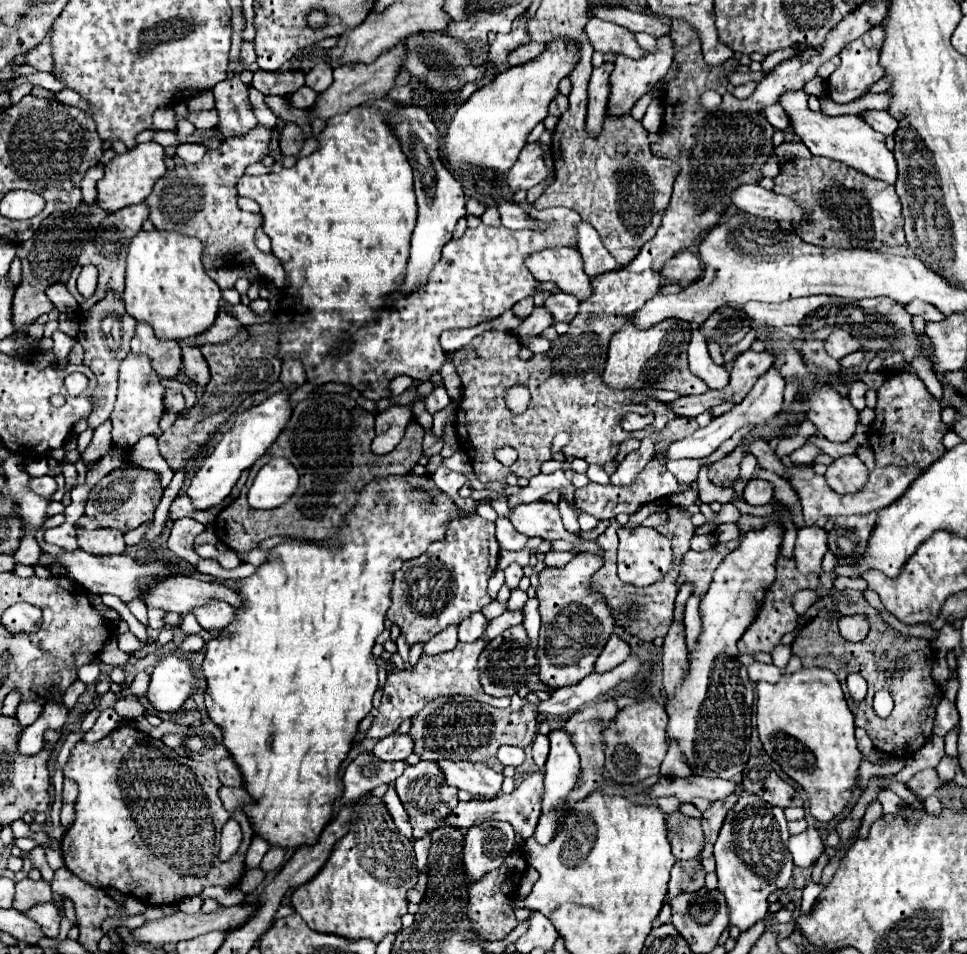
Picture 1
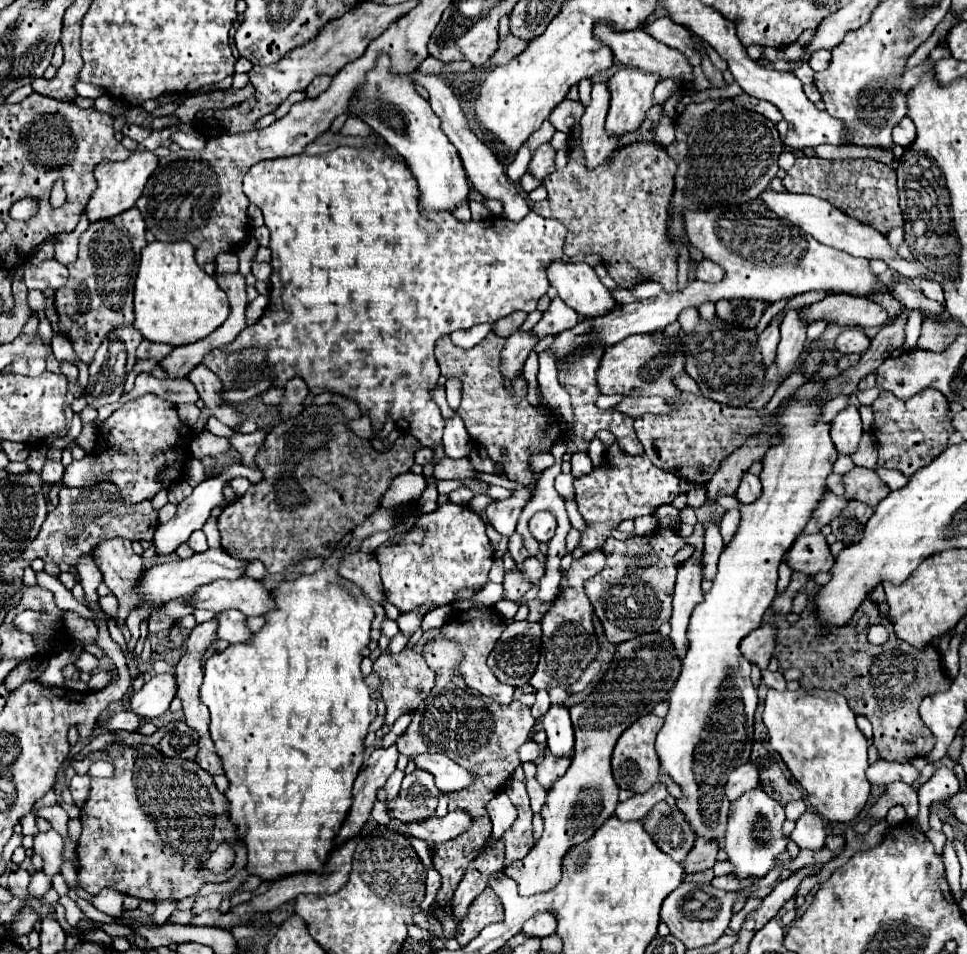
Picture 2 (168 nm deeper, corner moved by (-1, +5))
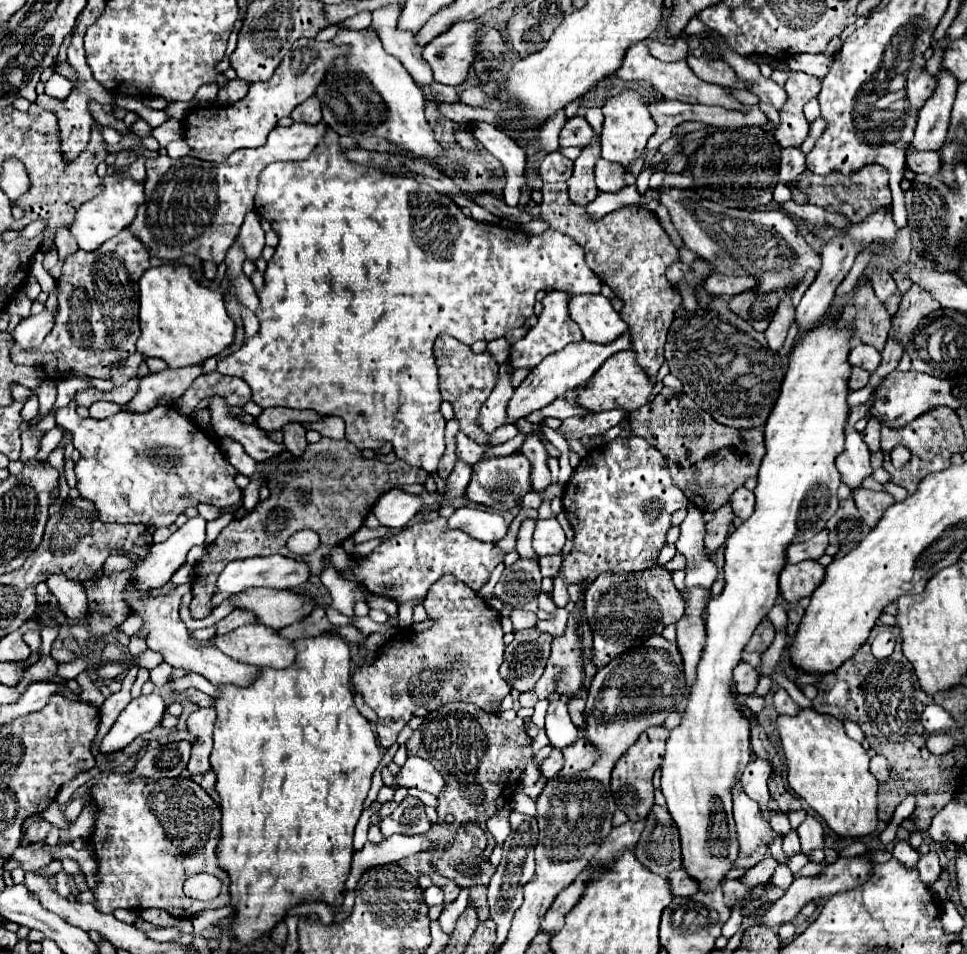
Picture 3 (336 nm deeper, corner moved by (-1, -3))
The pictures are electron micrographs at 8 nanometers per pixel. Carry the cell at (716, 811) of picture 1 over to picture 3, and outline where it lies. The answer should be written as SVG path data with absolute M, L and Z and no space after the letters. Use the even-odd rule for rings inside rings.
M679 869L679 871L673 871L667 875L669 879L669 885L671 885L671 895L673 897L689 897L689 895L695 895L699 891L699 885L695 879L691 879L685 869Z

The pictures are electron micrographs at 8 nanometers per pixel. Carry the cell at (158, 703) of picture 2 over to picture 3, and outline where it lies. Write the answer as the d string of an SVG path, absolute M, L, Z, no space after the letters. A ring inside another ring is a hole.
M141 695L139 699L133 699L117 717L115 725L111 731L103 737L99 745L101 755L109 755L115 751L125 749L129 743L133 743L139 735L153 731L159 723L165 729L177 727L177 719L171 717L168 712L165 713L165 701L157 695ZM163 717L163 721L161 721Z

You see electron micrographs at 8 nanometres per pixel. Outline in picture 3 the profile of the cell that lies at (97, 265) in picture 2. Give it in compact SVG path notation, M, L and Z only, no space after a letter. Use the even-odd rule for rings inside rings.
M123 229L121 235L115 235L113 239L105 241L103 247L97 251L85 253L77 251L69 255L63 263L63 275L59 279L59 309L57 309L57 321L53 331L45 337L41 347L37 351L25 351L23 347L17 347L17 343L11 349L11 361L17 365L29 365L29 367L43 367L49 379L65 379L65 375L83 373L87 377L99 377L109 379L111 367L135 351L135 341L139 337L139 303L137 303L137 283L145 269L149 269L149 251L137 241L129 229Z

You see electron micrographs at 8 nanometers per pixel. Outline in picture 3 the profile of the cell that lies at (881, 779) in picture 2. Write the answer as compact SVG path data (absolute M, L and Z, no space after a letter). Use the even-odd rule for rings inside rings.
M873 755L873 757L871 757L869 771L877 777L877 781L879 781L879 783L885 783L885 781L889 779L889 775L891 775L891 769L889 769L887 759L885 759L885 757L881 757L881 755Z

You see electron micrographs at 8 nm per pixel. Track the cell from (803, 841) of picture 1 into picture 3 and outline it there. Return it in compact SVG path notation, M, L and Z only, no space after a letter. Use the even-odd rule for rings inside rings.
M813 815L805 817L805 821L797 827L797 835L801 839L801 851L805 855L813 849L823 847L823 827Z

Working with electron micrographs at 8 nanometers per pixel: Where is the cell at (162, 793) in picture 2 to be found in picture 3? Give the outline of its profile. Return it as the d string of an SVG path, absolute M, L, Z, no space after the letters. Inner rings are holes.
M105 773L97 785L91 787L95 803L101 811L95 817L95 829L91 845L99 861L99 883L93 891L97 909L113 913L117 907L123 909L151 909L159 907L173 917L189 919L207 909L221 909L229 903L229 875L217 867L215 847L221 835L221 809L219 805L191 779L137 779L129 781L127 773ZM195 873L211 873L221 879L221 895L213 901L195 901L185 897L183 881Z

